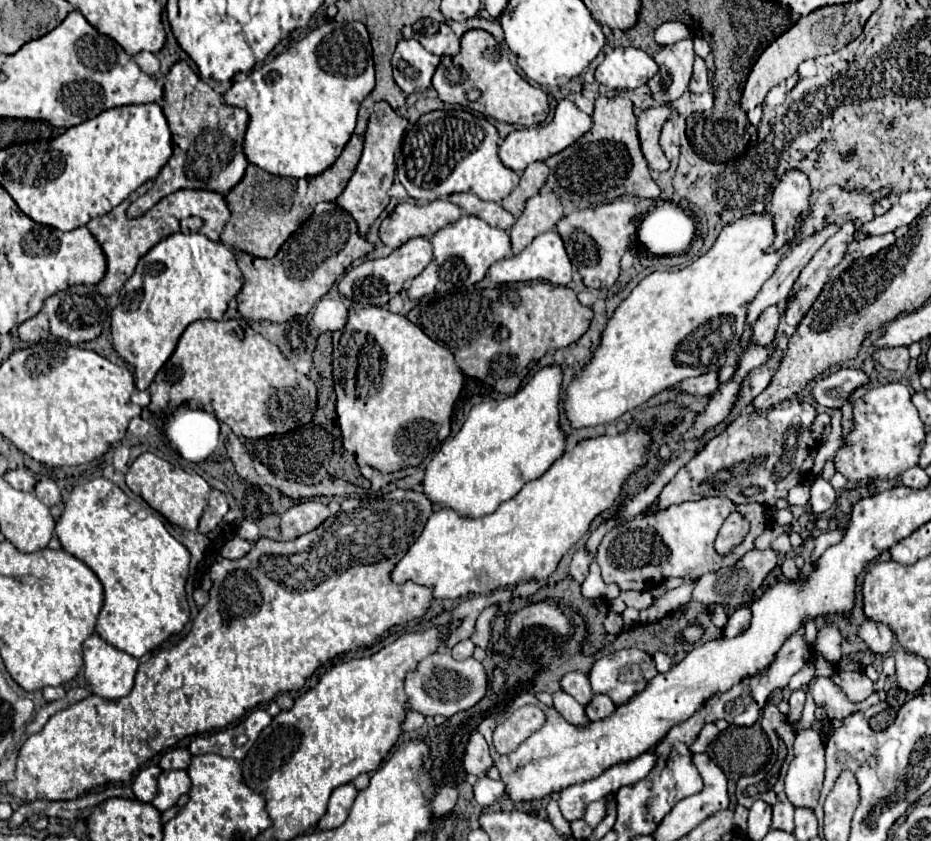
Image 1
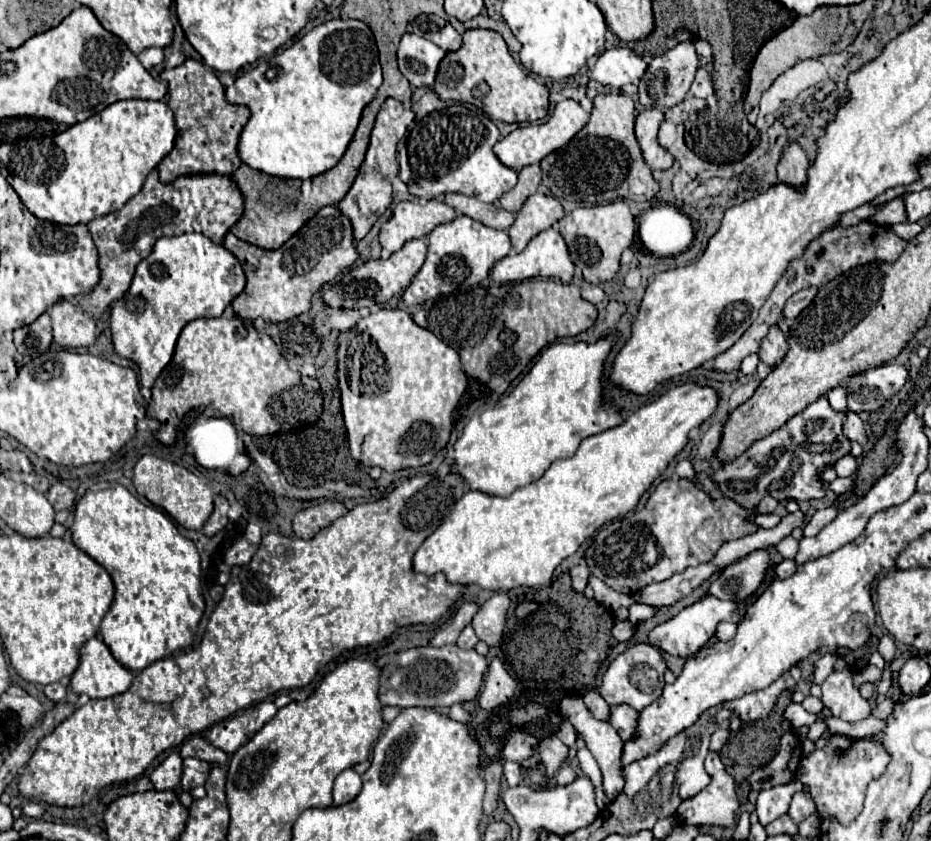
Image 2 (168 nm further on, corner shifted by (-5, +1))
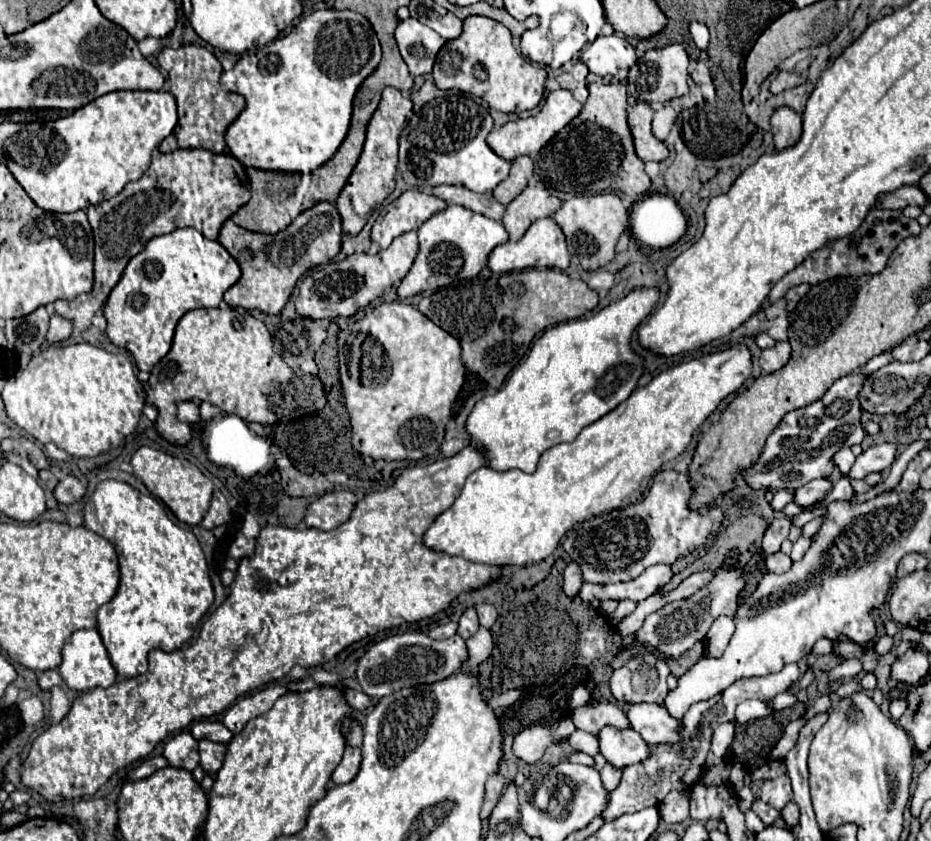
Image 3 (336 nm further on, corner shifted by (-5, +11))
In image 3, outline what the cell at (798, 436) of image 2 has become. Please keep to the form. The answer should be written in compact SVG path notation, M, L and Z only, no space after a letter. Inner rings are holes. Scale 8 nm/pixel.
M863 373L845 375L837 379L819 401L787 413L781 425L767 437L759 461L743 471L743 479L753 489L787 489L793 493L813 479L829 477L835 469L835 453L845 447L859 445L865 437L861 427L859 391L867 379L869 375Z

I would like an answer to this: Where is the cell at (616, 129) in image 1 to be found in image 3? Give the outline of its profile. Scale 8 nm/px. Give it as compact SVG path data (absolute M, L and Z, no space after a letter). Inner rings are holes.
M589 83L589 97L581 113L539 151L535 165L545 187L555 191L599 193L613 189L637 197L647 193L651 179L643 171L627 125L627 87L621 83Z

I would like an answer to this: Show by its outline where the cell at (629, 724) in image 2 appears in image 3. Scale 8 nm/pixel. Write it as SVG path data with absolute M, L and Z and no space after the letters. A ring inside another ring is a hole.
M637 703L629 707L629 723L641 733L641 737L649 745L659 743L679 743L681 737L681 721L669 717L669 711L657 703Z

